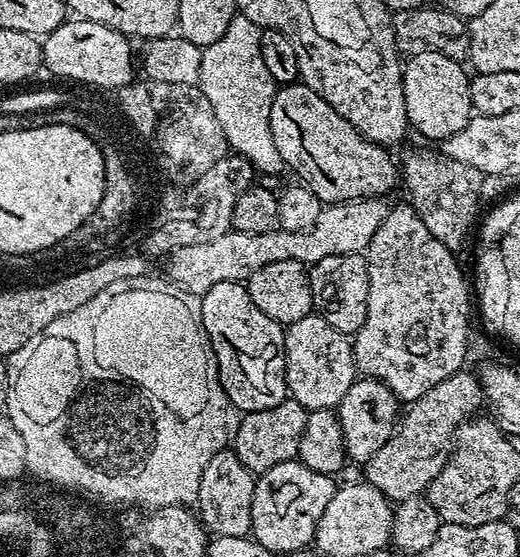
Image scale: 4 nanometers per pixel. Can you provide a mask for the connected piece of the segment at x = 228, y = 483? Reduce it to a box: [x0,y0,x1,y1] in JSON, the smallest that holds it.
[195,450,254,538]

